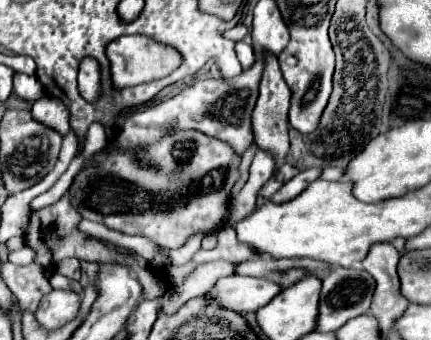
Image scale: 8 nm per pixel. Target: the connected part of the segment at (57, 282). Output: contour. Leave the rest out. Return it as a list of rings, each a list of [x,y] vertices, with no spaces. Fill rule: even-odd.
[[[52,274],[52,276],[50,276],[50,284],[52,284],[52,288],[70,288],[70,290],[80,292],[80,284],[74,282],[74,280],[68,280],[68,278],[62,276],[62,274]]]

